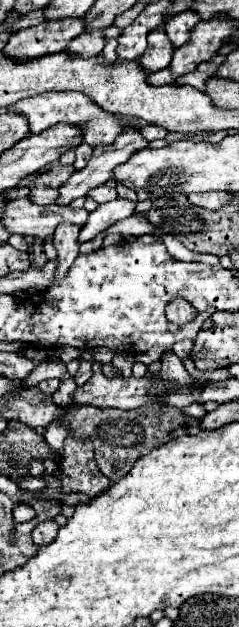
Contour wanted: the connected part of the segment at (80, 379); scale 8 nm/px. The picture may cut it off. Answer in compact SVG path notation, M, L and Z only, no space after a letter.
M82 360L82 362L80 362L80 370L78 370L78 374L74 376L76 384L78 384L78 386L82 386L90 376L92 376L92 362Z

